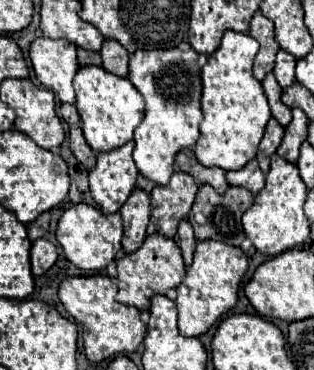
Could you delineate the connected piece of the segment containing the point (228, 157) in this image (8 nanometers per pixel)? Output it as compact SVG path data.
M227 31L221 47L209 57L203 67L203 123L201 139L197 141L195 157L205 167L221 167L223 171L243 169L245 163L255 159L265 125L271 111L261 83L253 75L253 59L259 43L249 33Z

